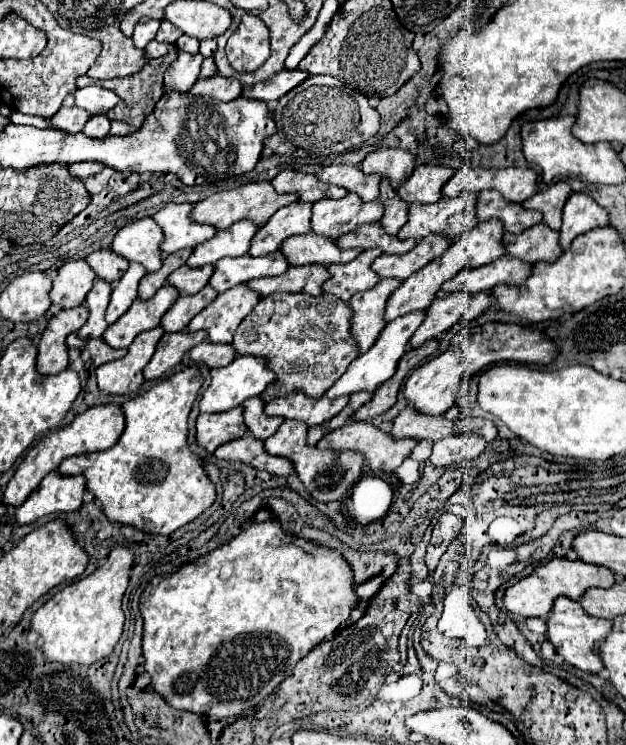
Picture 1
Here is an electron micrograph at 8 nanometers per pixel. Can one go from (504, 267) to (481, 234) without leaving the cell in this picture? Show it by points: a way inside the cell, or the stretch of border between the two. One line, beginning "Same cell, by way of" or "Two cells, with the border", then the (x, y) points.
Two cells, with the border (440, 291), (441, 286), (453, 278), (453, 276), (456, 276), (461, 270), (489, 265), (504, 255)

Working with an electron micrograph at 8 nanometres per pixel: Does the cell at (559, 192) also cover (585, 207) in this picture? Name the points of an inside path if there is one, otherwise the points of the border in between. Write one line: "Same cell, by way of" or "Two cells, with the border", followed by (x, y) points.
Two cells, with the border (559, 231), (561, 229), (562, 224), (562, 211), (564, 205), (567, 203), (567, 200), (569, 199), (569, 196), (572, 194), (572, 192)

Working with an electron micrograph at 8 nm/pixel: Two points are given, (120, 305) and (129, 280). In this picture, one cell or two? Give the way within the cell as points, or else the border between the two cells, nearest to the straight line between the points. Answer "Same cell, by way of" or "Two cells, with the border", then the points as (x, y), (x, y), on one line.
Same cell, by way of (123, 293)

